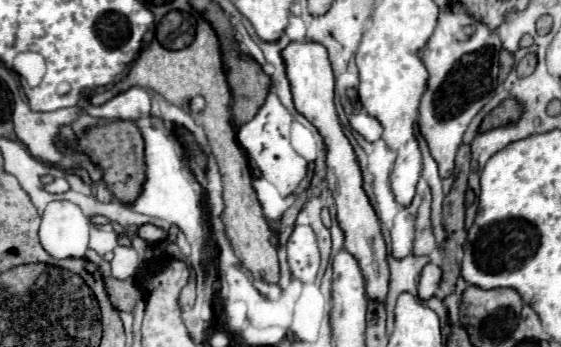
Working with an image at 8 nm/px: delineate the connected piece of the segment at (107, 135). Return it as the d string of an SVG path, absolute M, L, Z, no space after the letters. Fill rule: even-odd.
M108 120L102 126L86 128L84 136L78 138L76 150L90 156L90 160L102 168L102 178L112 192L112 196L130 206L142 192L142 180L146 180L146 164L144 164L144 140L140 128L134 120Z

